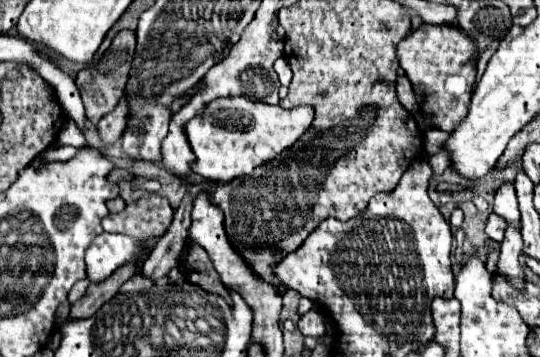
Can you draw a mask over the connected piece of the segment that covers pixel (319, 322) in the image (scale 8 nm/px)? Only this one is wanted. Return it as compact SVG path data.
M310 309L308 313L304 313L298 321L298 329L306 335L306 337L320 337L326 333L326 321L324 321L324 315L320 311L314 311Z

